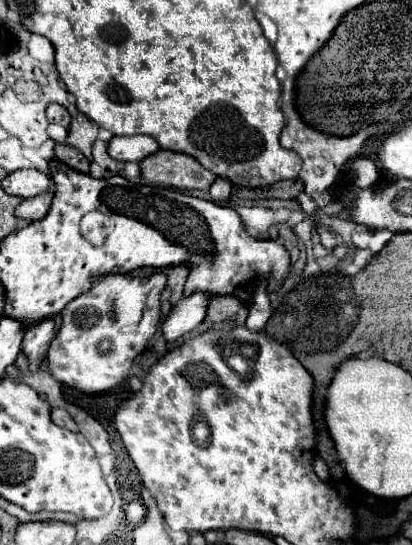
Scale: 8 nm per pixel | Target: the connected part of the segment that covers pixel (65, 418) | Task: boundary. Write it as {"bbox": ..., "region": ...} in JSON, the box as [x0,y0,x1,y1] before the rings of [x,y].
{"bbox":[51,407,77,431],"region":[[[53,407],[51,409],[51,421],[59,427],[65,427],[65,429],[71,429],[71,431],[77,431],[77,425],[75,421],[71,419],[71,415],[65,411],[65,409],[59,409],[59,407]]]}

